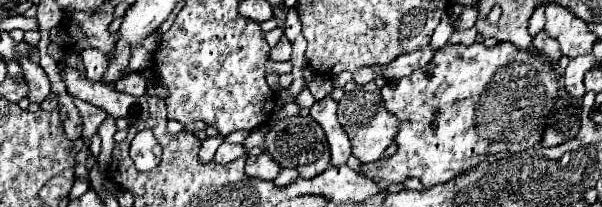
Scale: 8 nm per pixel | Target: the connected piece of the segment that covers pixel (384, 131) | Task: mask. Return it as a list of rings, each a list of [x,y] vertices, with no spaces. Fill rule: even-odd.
[[[374,81],[366,85],[356,85],[350,93],[346,93],[338,101],[338,119],[344,131],[350,137],[352,143],[352,155],[360,163],[374,163],[380,159],[384,149],[392,143],[396,131],[398,131],[398,119],[384,107],[380,89],[376,87]]]

